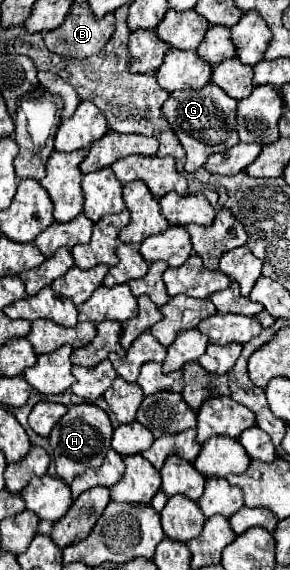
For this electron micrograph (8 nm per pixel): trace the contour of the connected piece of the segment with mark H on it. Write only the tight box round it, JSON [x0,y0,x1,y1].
[49,404,111,484]

